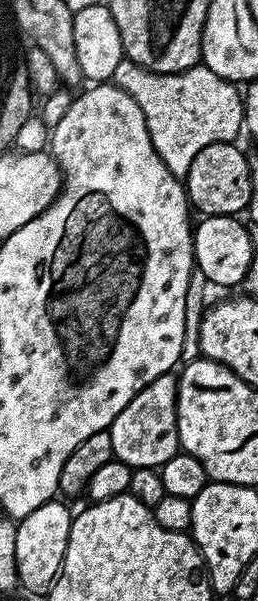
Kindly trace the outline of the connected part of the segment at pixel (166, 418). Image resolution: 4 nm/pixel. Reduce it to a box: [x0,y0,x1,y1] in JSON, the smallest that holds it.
[109,373,181,468]

